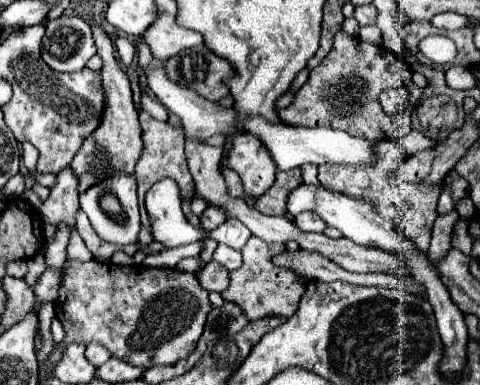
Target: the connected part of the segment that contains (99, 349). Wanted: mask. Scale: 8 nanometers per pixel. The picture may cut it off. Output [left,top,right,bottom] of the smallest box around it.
[86,343,110,367]

